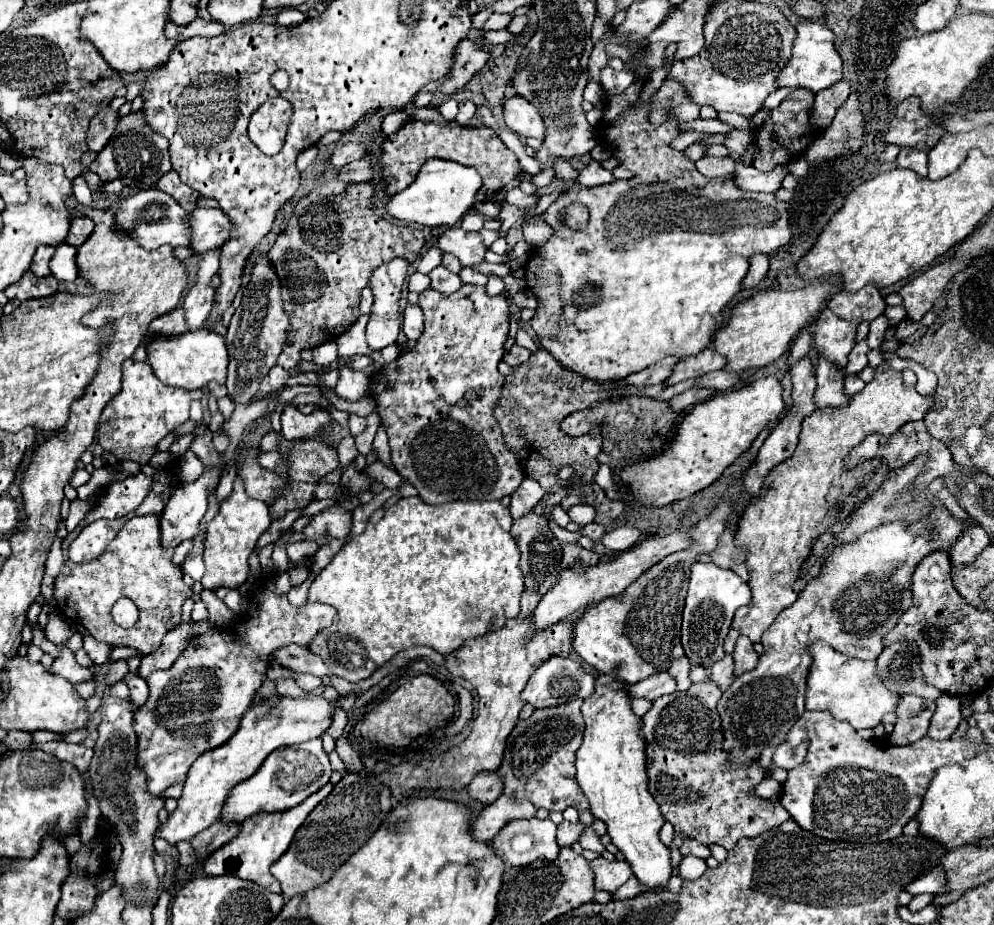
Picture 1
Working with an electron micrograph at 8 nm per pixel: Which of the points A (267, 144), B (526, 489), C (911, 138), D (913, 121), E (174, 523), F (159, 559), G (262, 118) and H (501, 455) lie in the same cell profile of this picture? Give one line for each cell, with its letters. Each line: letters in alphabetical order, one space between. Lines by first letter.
A G
B
C D
E
F
H

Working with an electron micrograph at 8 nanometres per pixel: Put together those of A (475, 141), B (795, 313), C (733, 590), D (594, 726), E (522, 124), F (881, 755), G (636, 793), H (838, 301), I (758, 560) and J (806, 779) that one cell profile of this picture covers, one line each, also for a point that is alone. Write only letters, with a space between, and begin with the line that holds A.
A
B
C
D G
E
F J
H
I

